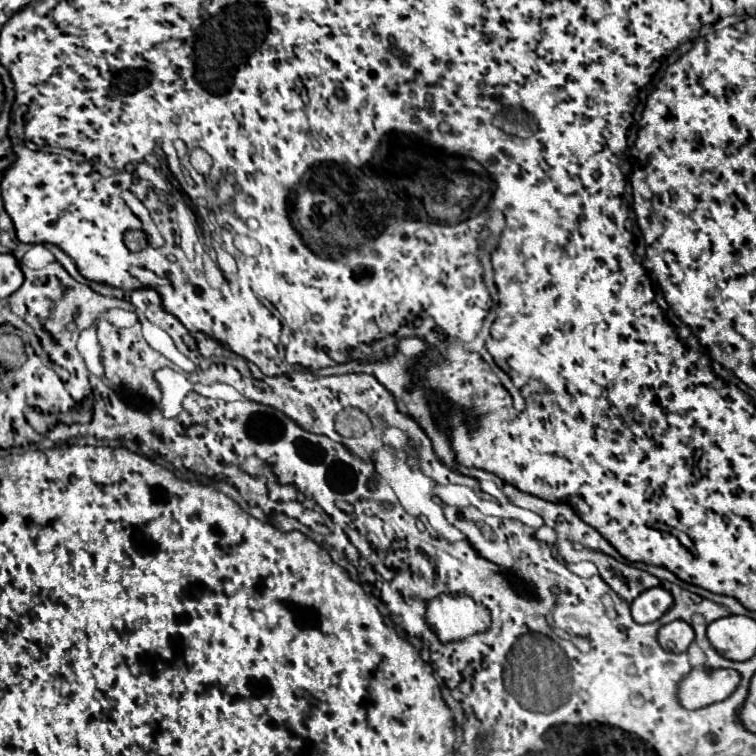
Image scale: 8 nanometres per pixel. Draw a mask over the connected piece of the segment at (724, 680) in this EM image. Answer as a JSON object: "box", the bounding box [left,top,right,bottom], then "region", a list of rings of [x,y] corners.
{"box":[677,668,739,710],"region":[[[693,668],[677,684],[677,700],[683,708],[695,710],[707,704],[725,700],[739,684],[735,670],[703,670]]]}

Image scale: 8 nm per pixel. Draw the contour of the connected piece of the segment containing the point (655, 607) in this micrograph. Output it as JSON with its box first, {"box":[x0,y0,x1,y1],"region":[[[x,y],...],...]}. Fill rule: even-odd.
{"box":[631,588,673,624],"region":[[[649,588],[631,602],[631,616],[639,624],[655,622],[671,608],[673,596],[665,588]]]}

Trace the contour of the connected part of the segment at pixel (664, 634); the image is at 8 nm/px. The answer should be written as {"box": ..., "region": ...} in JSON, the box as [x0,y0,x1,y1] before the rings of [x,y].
{"box":[657,620,695,652],"region":[[[683,620],[665,624],[657,634],[661,648],[669,650],[669,652],[685,652],[689,648],[689,644],[693,642],[693,638],[695,638],[693,628]]]}

